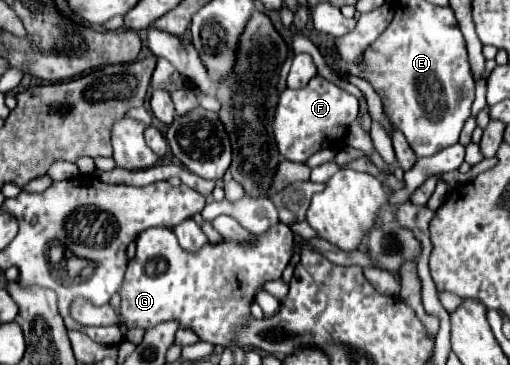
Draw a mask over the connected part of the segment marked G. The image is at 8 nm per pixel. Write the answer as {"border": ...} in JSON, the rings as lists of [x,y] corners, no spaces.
{"border":[[[277,224],[265,234],[259,234],[255,244],[245,248],[237,246],[233,242],[219,242],[219,244],[207,244],[203,250],[197,254],[189,254],[181,250],[177,236],[169,228],[147,228],[137,236],[137,252],[133,260],[127,264],[127,272],[119,290],[121,304],[117,312],[110,303],[100,307],[95,307],[86,299],[76,298],[71,305],[71,316],[80,324],[86,326],[121,326],[125,324],[127,328],[153,328],[163,320],[181,320],[181,328],[189,328],[197,332],[199,338],[219,344],[219,346],[229,346],[233,340],[233,330],[235,326],[245,320],[245,316],[251,312],[249,306],[255,300],[257,292],[261,292],[263,282],[267,280],[277,280],[281,278],[285,266],[291,260],[291,250],[293,250],[293,232],[289,230],[287,224]]]}

